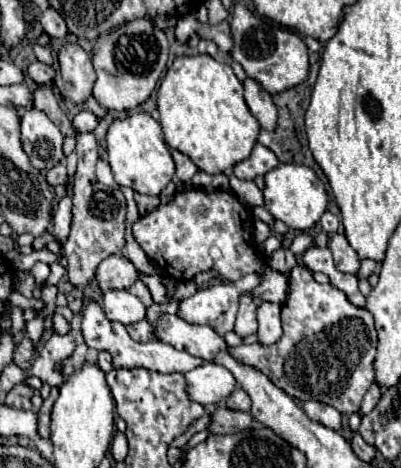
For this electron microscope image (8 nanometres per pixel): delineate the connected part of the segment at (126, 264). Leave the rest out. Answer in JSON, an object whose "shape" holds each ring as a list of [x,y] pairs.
{"shape":[[[108,256],[96,270],[96,280],[102,290],[126,290],[138,280],[136,266],[124,256]]]}

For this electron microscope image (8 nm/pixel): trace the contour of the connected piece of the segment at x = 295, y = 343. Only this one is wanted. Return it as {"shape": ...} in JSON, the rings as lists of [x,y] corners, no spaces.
{"shape":[[[304,266],[290,272],[288,284],[290,294],[282,306],[282,338],[272,346],[240,344],[230,348],[230,354],[242,364],[262,370],[280,390],[300,402],[318,400],[346,416],[358,412],[364,394],[374,384],[372,362],[378,338],[372,314],[352,306],[344,292],[330,284],[318,284]]]}

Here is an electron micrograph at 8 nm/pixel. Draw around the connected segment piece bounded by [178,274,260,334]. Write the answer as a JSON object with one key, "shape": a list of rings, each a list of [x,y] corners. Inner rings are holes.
{"shape":[[[248,274],[232,284],[216,284],[198,290],[194,296],[180,302],[178,316],[190,324],[204,324],[218,334],[226,334],[234,328],[240,296],[254,290],[258,282],[258,274]]]}

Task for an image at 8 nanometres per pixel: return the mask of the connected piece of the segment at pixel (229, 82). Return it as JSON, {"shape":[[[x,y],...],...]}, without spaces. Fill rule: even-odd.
{"shape":[[[208,54],[198,56],[178,56],[174,64],[168,68],[160,90],[158,90],[158,112],[160,112],[160,124],[164,130],[164,140],[170,148],[180,150],[182,154],[190,156],[192,162],[206,174],[220,174],[230,166],[236,166],[238,162],[246,160],[258,142],[260,124],[250,114],[242,82],[234,76],[232,68],[228,64],[216,62]]]}

